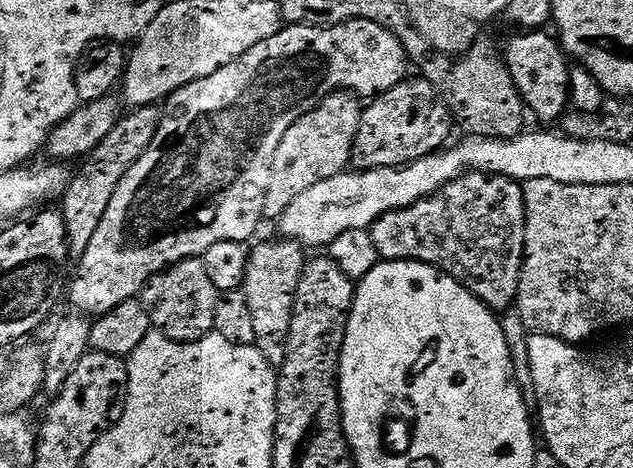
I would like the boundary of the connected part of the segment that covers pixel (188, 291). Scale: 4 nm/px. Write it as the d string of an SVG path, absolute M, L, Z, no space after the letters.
M199 257L154 275L144 285L138 298L148 313L151 325L172 342L197 342L216 330L216 309L221 299Z

